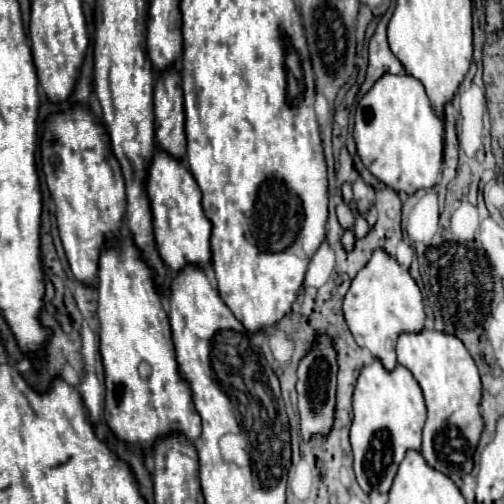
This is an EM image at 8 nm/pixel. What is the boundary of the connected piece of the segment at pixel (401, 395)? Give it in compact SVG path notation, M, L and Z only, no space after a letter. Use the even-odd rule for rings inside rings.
M378 358L360 370L354 388L354 420L350 428L350 442L354 454L356 480L364 492L372 488L388 492L396 476L398 464L406 450L420 450L422 426L426 420L424 394L412 372L398 364L394 370L386 370Z

